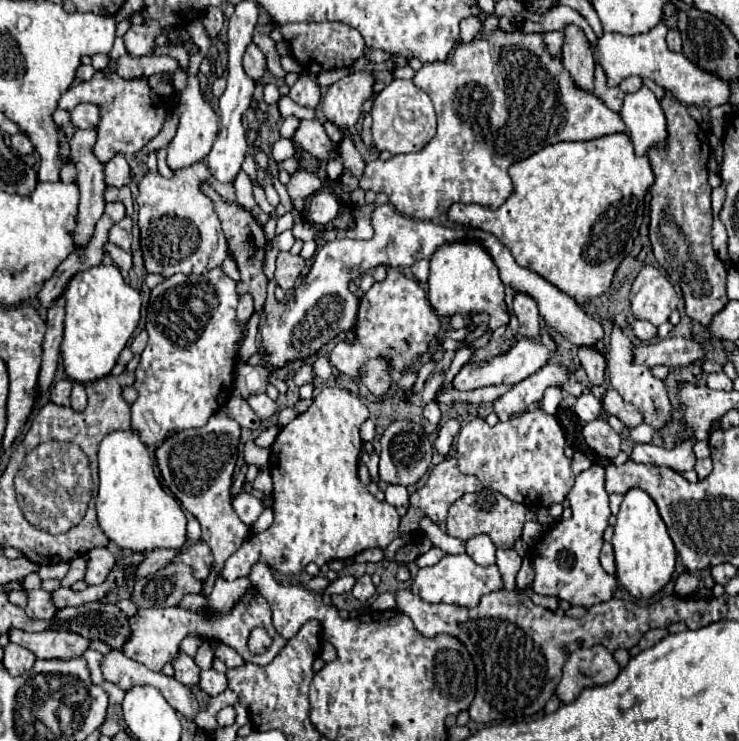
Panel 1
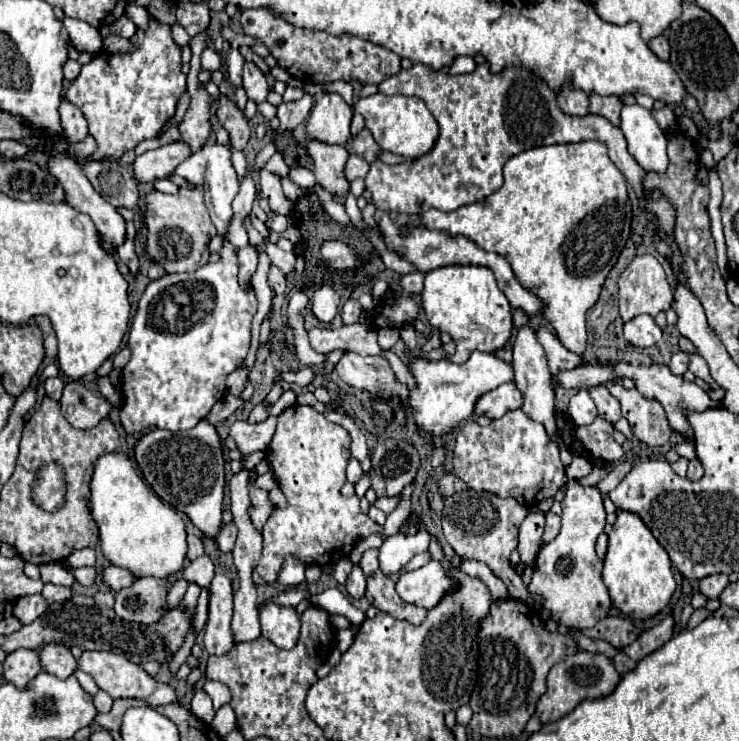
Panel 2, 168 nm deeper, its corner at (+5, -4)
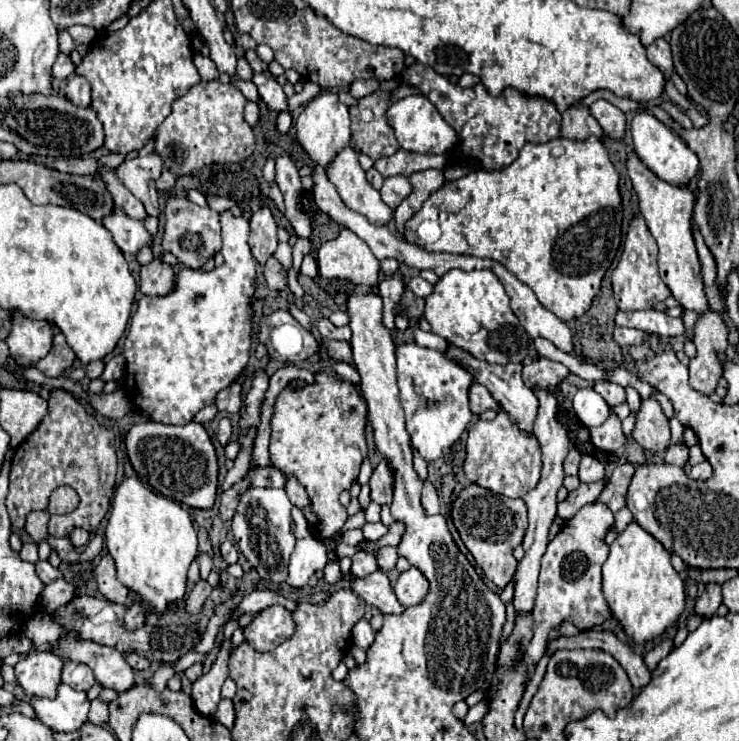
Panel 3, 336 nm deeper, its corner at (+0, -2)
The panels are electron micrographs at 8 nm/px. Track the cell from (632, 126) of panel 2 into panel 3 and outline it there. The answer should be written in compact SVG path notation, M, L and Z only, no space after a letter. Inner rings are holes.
M637 113L631 121L631 135L635 143L635 153L639 159L663 181L671 185L683 185L693 179L693 175L699 169L699 159L697 155L681 141L679 135L673 135L671 129L655 119L651 113Z

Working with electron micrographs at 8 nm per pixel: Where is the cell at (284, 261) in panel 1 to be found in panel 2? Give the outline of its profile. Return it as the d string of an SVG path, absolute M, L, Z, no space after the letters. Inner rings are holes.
M272 265L268 271L268 283L276 295L282 295L286 291L286 277L276 265Z

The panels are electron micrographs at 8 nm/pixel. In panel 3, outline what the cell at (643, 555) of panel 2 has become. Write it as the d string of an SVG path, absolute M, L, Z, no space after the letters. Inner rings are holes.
M635 521L629 523L627 529L621 531L617 535L617 539L611 543L609 559L603 565L603 593L611 607L611 613L619 619L625 633L635 643L645 643L645 641L651 641L653 637L661 635L669 625L673 625L679 619L679 615L685 607L685 583L683 583L681 575L673 569L669 551L653 535L643 531L643 527L639 527Z

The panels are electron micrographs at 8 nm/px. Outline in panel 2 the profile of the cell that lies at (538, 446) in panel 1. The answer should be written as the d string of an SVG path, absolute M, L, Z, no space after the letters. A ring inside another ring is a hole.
M522 409L510 411L486 427L468 421L456 437L452 473L474 491L490 491L502 499L512 497L526 507L538 505L542 499L556 495L566 479L558 447L550 441L546 429L536 421L530 421Z

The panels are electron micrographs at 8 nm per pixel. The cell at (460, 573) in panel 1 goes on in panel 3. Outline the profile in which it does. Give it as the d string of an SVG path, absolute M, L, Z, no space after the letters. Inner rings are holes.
M411 567L411 569L407 569L405 573L399 575L393 589L395 589L395 595L397 595L399 603L409 607L409 605L419 605L427 597L429 583L417 567Z

